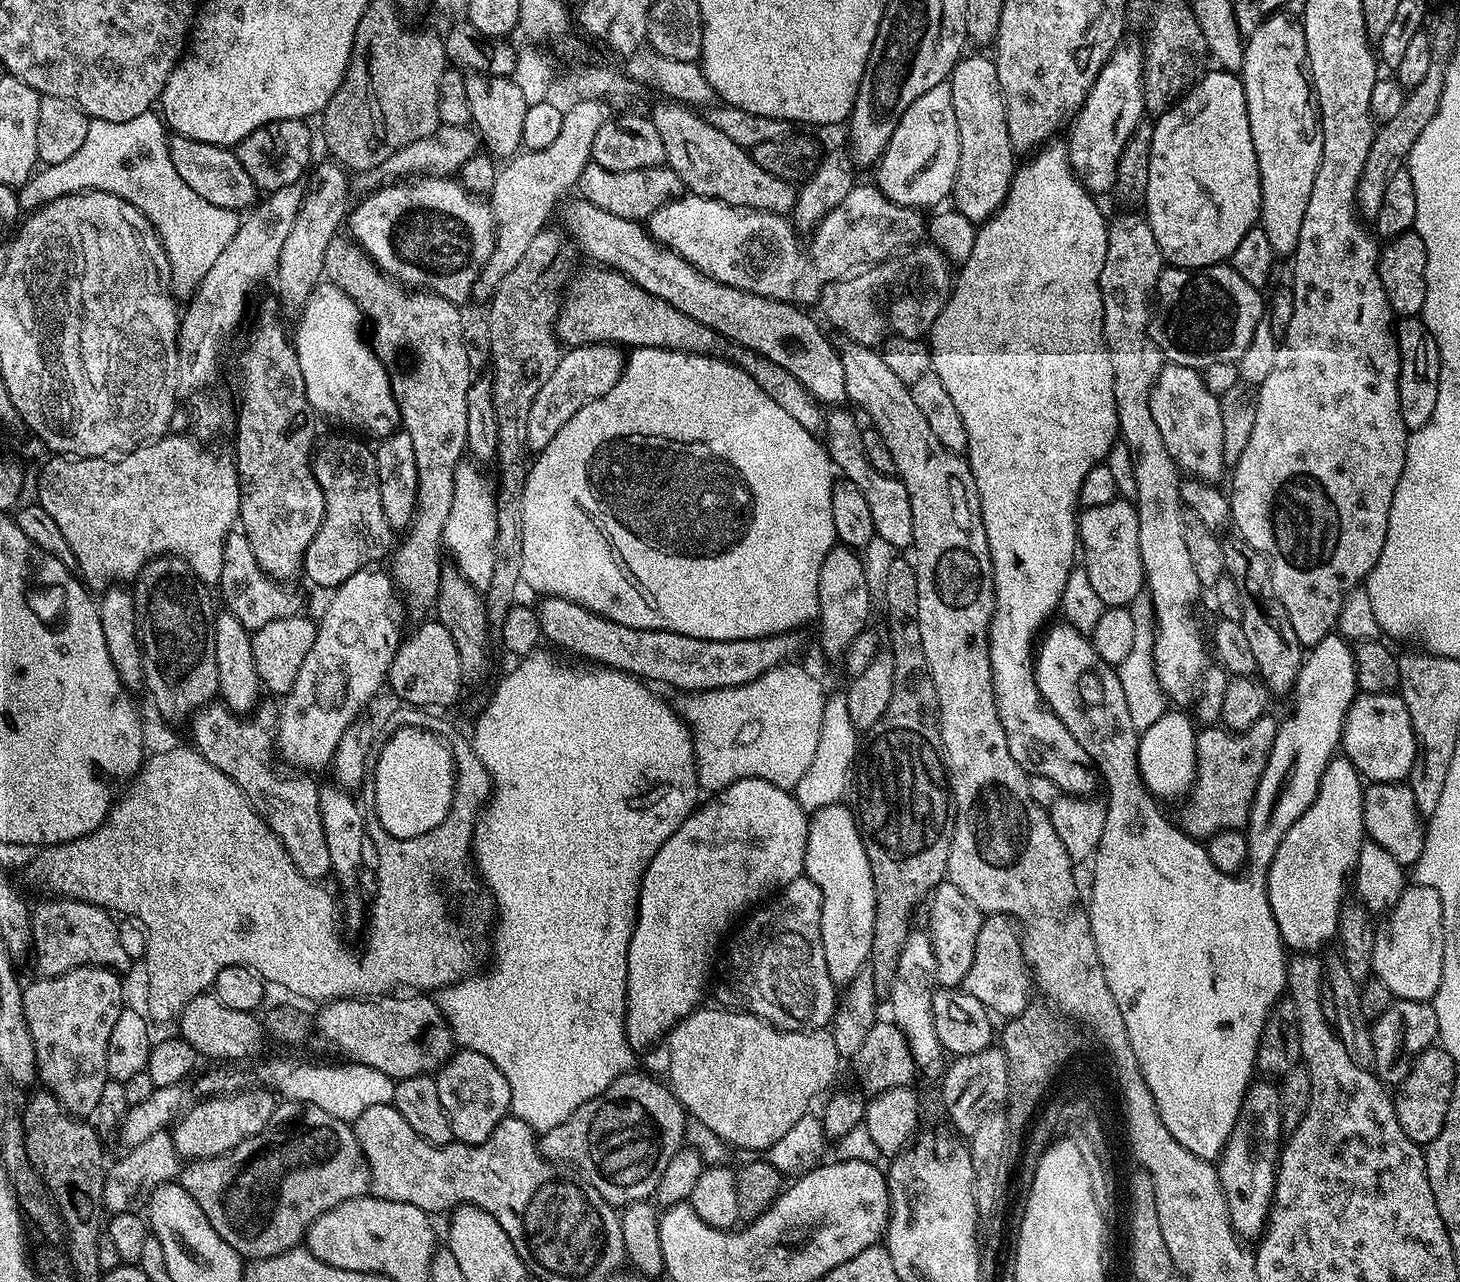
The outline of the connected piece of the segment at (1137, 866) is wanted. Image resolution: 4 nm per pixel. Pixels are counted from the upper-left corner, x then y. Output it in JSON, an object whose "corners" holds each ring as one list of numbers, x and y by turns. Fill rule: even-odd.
{"corners":[[1065,622,1051,625,1039,641,1033,668,1035,670,1036,685,1045,704,1056,717,1070,730,1075,741,1078,742,1089,757,1093,765,1100,771,1101,779,1106,782,1108,792,1112,797,1106,800,1108,821,1104,823,1104,833,1100,839,1100,847,1096,849,1097,858,1102,861,1100,872,1097,875,1097,901,1095,903,1095,916,1100,924,1100,936,1104,939,1104,949,1108,954,1108,961,1112,963,1112,979,1115,980,1119,993,1124,996,1124,1002,1128,1008,1128,1015,1132,1023,1137,1025,1136,1041,1142,1049,1142,1063,1148,1068,1148,1089,1154,1098,1156,1108,1160,1112,1162,1122,1186,1150,1190,1150,1198,1158,1209,1162,1219,1161,1221,1153,1227,1146,1228,1139,1236,1126,1236,1119,1240,1114,1240,1103,1244,1101,1248,1093,1249,1084,1253,1083,1252,1072,1257,1071,1256,1051,1260,1045,1260,1036,1264,1032,1264,1026,1268,1022,1270,1013,1279,1005,1286,992,1288,982,1288,960,1283,940,1280,939,1280,931,1274,922,1274,914,1270,910,1268,901,1268,867,1271,865,1283,836,1294,822,1306,814,1306,810,1314,802,1314,798,1320,793,1320,779,1326,770,1326,766,1337,755,1338,745,1344,738,1344,719,1348,717,1348,707,1358,695,1356,687,1356,661,1352,656,1353,645,1340,634,1328,635,1303,657,1303,664,1297,676,1294,695,1291,697,1292,713,1285,720,1279,721,1274,738,1274,746,1268,755,1266,770,1262,770,1260,781,1256,787,1256,797,1252,799,1252,808,1248,811,1248,823,1246,835,1248,837,1248,862,1242,869,1242,874,1229,874,1220,872,1210,862,1208,849,1199,839,1187,836,1183,827,1171,824,1160,813,1161,805,1156,797,1146,788,1144,780,1140,776,1139,766,1139,731,1133,724,1130,703,1124,692,1123,679,1117,669,1108,663,1093,648,1091,639]]}

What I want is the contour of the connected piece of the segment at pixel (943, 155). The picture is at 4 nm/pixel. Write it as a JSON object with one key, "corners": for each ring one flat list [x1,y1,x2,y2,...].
{"corners":[[945,82,945,83,939,84,938,86,933,86,933,88,930,90,926,90,926,94,922,94,920,97,918,97,918,99,914,101,914,103,912,103,910,107,908,107,908,109,906,110,906,114,902,114,902,118,898,122,898,126,894,130,894,134,892,135,892,137,890,138,890,142,886,146,886,150,884,151,884,153,881,154,878,163,875,165,875,168,874,168,874,173,876,172,876,180,874,179,875,187,879,190,880,193,882,193,882,195,885,196,885,198,887,198,887,200,889,200,890,202,894,202,898,206,902,206,903,208,914,208,917,210,925,210,924,208,933,207,932,209,935,209,937,206,940,206,940,205,935,206,935,204,940,204,943,202,943,200,947,201,949,197,951,197,952,187,954,186,954,182,956,181,956,175,958,174,958,150,959,149,960,149,960,131,958,130,958,122,954,118,954,98,952,97,952,86,951,86,951,83]]}

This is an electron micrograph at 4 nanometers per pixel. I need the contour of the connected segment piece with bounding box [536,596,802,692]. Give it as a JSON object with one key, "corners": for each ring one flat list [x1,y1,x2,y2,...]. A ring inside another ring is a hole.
{"corners":[[547,596,541,599,541,603,536,606,536,611,539,618,541,635,546,639,552,640,554,643,558,644,560,647,580,656,584,656,585,661,603,666,608,668,613,668,616,671,622,671,628,675,634,676,637,679,645,680,651,683,660,682,662,684,674,684,681,691,684,692,697,692,697,691,708,691,710,689,720,689,720,688,737,688,738,685,746,685,752,681,756,681,762,674,769,672,769,670,776,667,781,667,785,665,802,646,802,640,799,637,800,634,795,631,791,632,780,632,778,635,770,636,759,636,758,639,734,639,734,640,718,640,718,639,698,639,690,635,678,634,674,631,660,631,660,630,650,630,649,628,634,628,628,626,622,626,621,623,616,623,612,619,606,619,604,616,598,615,594,611,590,611,588,608,584,608,581,604,574,603,570,599,562,599,561,596]]}

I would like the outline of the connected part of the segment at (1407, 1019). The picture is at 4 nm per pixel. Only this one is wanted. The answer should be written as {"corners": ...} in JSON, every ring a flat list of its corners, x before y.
{"corners":[[1415,1000,1392,1002,1376,1017,1371,1031,1374,1044,1374,1072,1388,1086,1399,1086,1410,1074,1412,1063,1438,1040,1436,1015,1431,1003]]}

